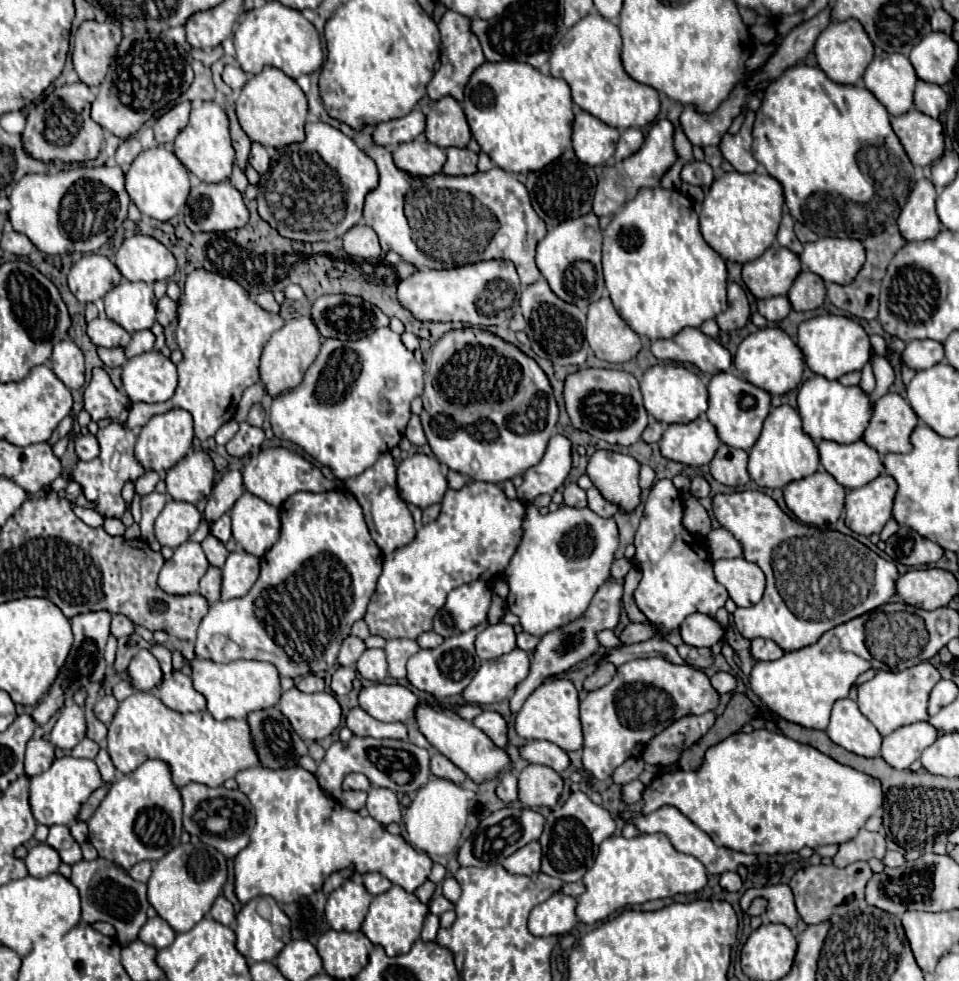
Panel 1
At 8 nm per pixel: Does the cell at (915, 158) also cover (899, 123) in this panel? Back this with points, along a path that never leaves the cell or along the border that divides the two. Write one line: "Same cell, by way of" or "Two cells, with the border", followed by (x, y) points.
Same cell, by way of (920, 136)

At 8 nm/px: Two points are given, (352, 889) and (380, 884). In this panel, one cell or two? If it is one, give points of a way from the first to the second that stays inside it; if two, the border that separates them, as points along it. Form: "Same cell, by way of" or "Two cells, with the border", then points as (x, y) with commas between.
Two cells, with the border (360, 877), (363, 881), (363, 885), (366, 887), (366, 890), (368, 890), (368, 892), (370, 892), (370, 894), (372, 894), (373, 897)

